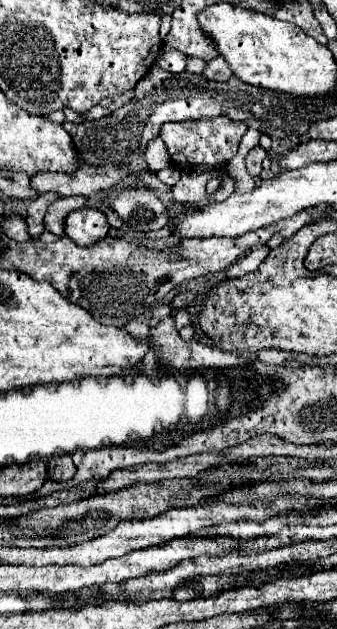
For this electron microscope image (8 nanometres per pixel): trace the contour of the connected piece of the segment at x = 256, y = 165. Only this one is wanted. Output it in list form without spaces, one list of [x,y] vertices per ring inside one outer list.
[[[254,147],[254,149],[248,153],[248,157],[246,157],[246,169],[248,169],[248,173],[252,173],[252,175],[256,177],[256,173],[262,171],[262,161],[264,161],[266,155],[268,155],[268,153],[266,153],[262,147]]]

